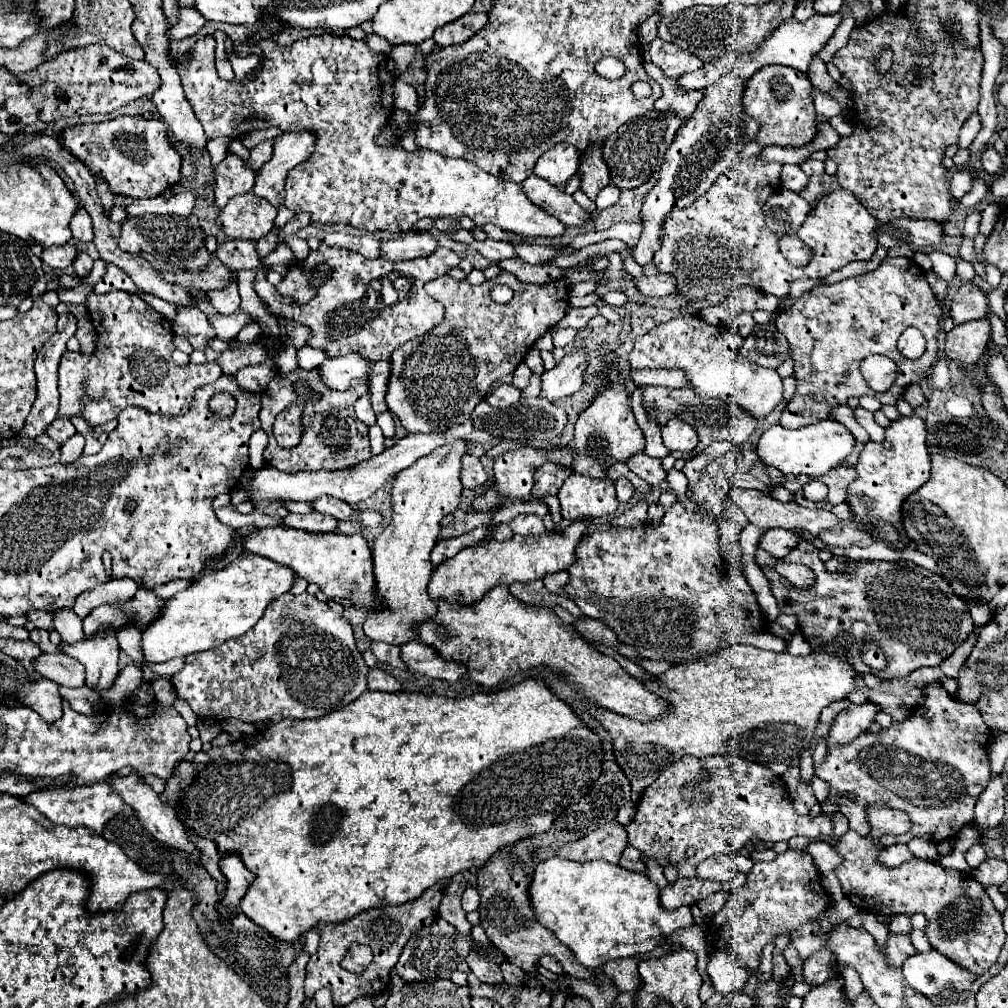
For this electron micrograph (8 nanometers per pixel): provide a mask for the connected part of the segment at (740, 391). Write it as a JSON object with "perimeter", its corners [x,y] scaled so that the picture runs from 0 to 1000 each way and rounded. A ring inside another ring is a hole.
{"perimeter":[[[691,313],[668,315],[660,321],[654,321],[652,325],[648,325],[646,329],[642,329],[640,333],[636,333],[630,339],[630,343],[624,351],[624,361],[630,367],[636,367],[636,365],[676,365],[676,367],[682,369],[682,377],[684,377],[684,381],[686,381],[686,385],[689,387],[691,393],[695,393],[695,395],[699,395],[699,393],[715,395],[721,401],[737,403],[737,405],[745,407],[747,413],[757,415],[765,407],[769,407],[773,403],[773,399],[777,397],[777,377],[775,377],[775,373],[771,371],[769,365],[757,365],[749,359],[739,357],[733,351],[733,343],[729,341],[729,337],[725,339],[723,329],[729,329],[729,325],[727,323],[705,323],[705,321],[697,319]]]}

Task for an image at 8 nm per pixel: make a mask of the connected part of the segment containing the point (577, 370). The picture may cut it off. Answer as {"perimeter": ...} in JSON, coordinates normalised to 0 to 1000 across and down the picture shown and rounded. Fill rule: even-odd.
{"perimeter":[[[570,347],[563,351],[551,365],[541,367],[537,371],[537,391],[535,395],[543,397],[557,397],[566,393],[576,385],[576,371],[580,365],[582,357],[580,351]]]}

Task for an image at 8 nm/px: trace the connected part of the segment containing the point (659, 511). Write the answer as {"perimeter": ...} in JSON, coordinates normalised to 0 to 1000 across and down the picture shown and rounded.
{"perimeter":[[[645,500],[642,508],[642,518],[643,520],[652,521],[655,519],[656,515],[660,510],[660,506],[656,500]]]}

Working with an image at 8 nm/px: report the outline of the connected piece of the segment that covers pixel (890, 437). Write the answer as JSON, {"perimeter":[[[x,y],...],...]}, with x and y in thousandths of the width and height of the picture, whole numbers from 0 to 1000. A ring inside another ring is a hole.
{"perimeter":[[[892,413],[878,425],[878,437],[874,440],[862,438],[854,446],[852,458],[848,462],[852,474],[842,480],[840,492],[840,498],[844,500],[846,512],[850,516],[874,514],[884,518],[888,524],[894,526],[894,530],[898,530],[894,522],[894,500],[902,492],[902,488],[908,488],[922,476],[924,462],[918,433],[918,419],[912,413]]]}

